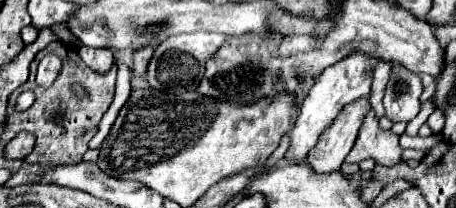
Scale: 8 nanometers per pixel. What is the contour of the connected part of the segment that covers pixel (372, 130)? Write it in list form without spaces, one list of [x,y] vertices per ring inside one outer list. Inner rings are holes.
[[[370,110],[362,120],[362,128],[358,132],[356,144],[346,156],[346,162],[358,164],[366,158],[374,158],[379,161],[379,165],[392,167],[402,160],[400,156],[402,156],[402,148],[398,144],[398,136],[391,130],[382,130],[378,126],[378,118],[374,110]]]

